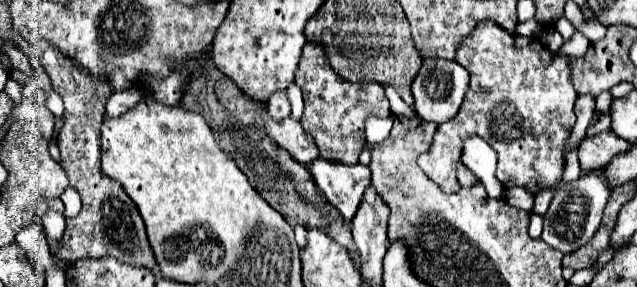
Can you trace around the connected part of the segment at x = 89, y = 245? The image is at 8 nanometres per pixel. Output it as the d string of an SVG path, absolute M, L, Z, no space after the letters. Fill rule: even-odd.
M46 43L44 53L38 61L48 73L52 89L64 99L64 127L58 133L58 147L62 155L60 165L66 171L70 185L82 197L82 211L74 219L66 219L62 247L58 247L58 255L54 255L54 261L58 263L58 259L62 259L62 265L68 265L86 257L112 255L126 263L144 265L156 271L156 261L146 239L144 221L134 201L122 191L116 179L110 179L100 169L100 127L104 123L106 101L114 91L110 79L98 79L90 75L84 67L80 67L52 43Z

